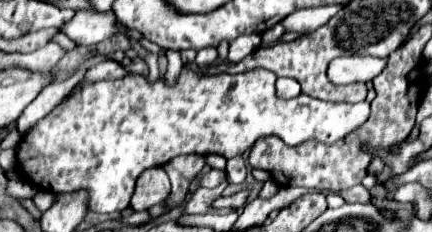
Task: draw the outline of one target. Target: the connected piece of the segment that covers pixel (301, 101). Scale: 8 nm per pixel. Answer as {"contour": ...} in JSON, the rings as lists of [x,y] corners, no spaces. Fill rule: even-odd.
{"contour":[[[183,67],[183,73],[181,73],[177,85],[173,85],[173,87],[163,85],[161,79],[151,85],[145,75],[127,75],[127,77],[115,79],[115,81],[97,81],[97,83],[85,85],[77,95],[73,95],[69,99],[63,99],[45,119],[41,119],[33,129],[29,129],[29,133],[25,135],[25,139],[19,145],[21,151],[23,151],[23,157],[17,157],[17,173],[23,175],[25,179],[33,181],[41,189],[53,191],[53,193],[71,193],[71,191],[77,191],[77,189],[87,189],[89,191],[89,209],[91,211],[95,211],[95,213],[117,213],[117,211],[123,211],[123,209],[129,207],[129,201],[131,201],[131,195],[133,195],[133,189],[135,189],[135,181],[137,181],[137,177],[145,169],[161,167],[161,165],[165,165],[167,161],[171,161],[177,155],[189,155],[189,153],[209,155],[209,153],[219,153],[219,155],[225,155],[227,159],[231,159],[231,157],[243,155],[259,137],[265,137],[265,135],[277,135],[287,145],[299,145],[299,143],[309,141],[309,139],[315,139],[315,141],[331,145],[331,143],[347,137],[351,131],[361,127],[369,119],[369,103],[367,101],[359,101],[359,103],[335,103],[335,101],[323,101],[323,99],[317,99],[317,97],[309,97],[305,93],[301,93],[293,101],[283,101],[283,99],[279,99],[275,95],[276,80],[277,76],[275,73],[267,71],[267,69],[253,69],[253,71],[247,71],[247,73],[241,73],[241,75],[231,75],[231,73],[197,75],[193,69]]]}

